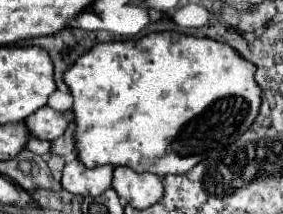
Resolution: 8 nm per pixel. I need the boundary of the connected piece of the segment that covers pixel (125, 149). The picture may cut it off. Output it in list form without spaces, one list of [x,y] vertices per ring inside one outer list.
[[[163,31],[163,33],[149,33],[141,39],[131,39],[131,41],[111,41],[111,43],[99,43],[91,47],[85,55],[81,55],[63,75],[65,85],[71,89],[73,95],[73,117],[75,117],[75,153],[77,159],[89,169],[97,165],[125,165],[131,167],[137,173],[155,173],[155,175],[183,175],[189,169],[193,169],[197,163],[201,163],[205,157],[217,155],[223,147],[235,141],[235,137],[243,135],[249,125],[255,121],[261,105],[261,89],[255,83],[255,65],[243,59],[239,53],[235,53],[227,43],[219,43],[213,39],[199,39],[193,35],[183,35],[175,31]]]

